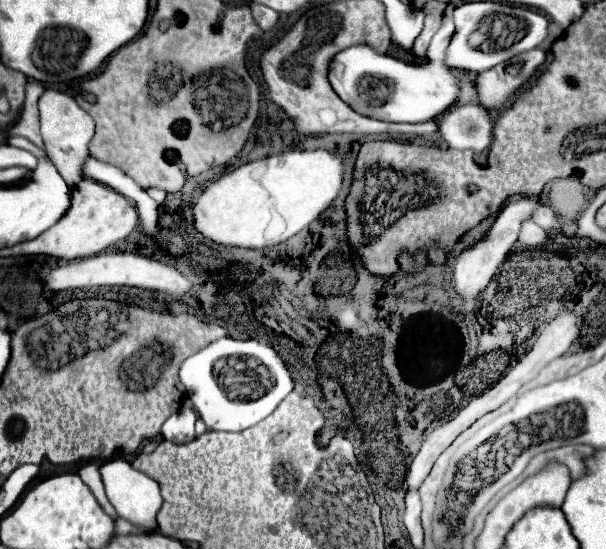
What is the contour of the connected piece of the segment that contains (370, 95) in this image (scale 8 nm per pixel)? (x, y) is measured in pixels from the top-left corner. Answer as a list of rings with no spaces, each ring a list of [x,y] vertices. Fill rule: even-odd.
[[[446,4],[442,26],[434,34],[424,64],[406,64],[388,54],[378,54],[370,46],[352,46],[338,52],[328,64],[328,80],[332,90],[356,112],[384,122],[430,122],[446,112],[458,98],[458,80],[444,64],[446,44],[454,34],[452,4]]]

